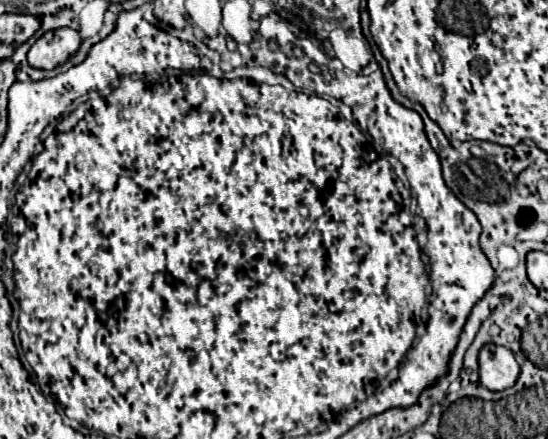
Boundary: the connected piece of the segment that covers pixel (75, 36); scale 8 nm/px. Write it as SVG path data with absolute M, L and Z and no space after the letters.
M72 28L52 30L32 44L28 52L28 62L34 68L52 70L64 64L70 56L74 56L80 44L82 44L82 36L78 30Z

